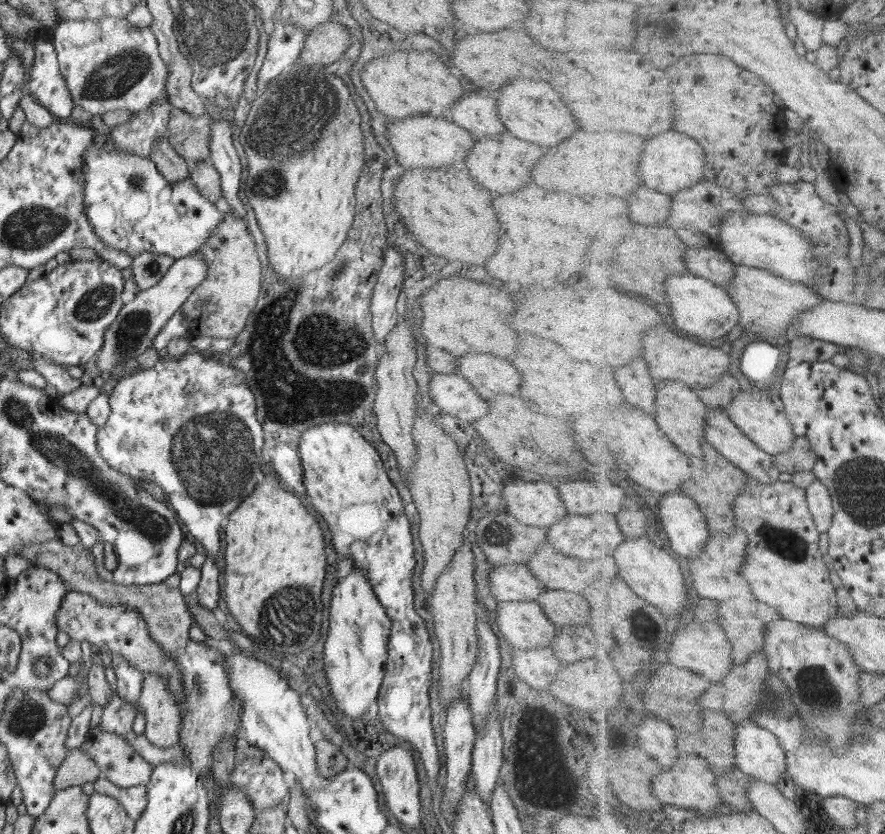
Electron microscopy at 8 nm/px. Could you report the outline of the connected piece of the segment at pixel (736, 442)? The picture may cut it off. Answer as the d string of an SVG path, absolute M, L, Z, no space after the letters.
M712 409L708 427L706 427L708 442L714 445L722 455L728 456L732 462L741 466L746 472L749 472L751 476L757 478L760 482L766 484L778 482L783 470L777 463L777 456L758 446L758 444L756 444L756 442L754 442L736 423L737 422L728 411L716 411L716 409Z

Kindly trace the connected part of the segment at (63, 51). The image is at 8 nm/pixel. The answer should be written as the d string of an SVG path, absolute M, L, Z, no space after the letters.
M104 17L100 20L62 20L52 38L59 69L75 106L96 116L110 110L128 110L132 115L146 112L149 106L168 97L165 90L167 66L161 59L158 40L151 28L132 25L127 18Z

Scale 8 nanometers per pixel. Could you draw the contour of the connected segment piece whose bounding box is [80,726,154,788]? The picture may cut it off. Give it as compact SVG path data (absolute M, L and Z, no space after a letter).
M90 728L82 747L102 774L115 785L130 788L146 785L152 766L121 734Z

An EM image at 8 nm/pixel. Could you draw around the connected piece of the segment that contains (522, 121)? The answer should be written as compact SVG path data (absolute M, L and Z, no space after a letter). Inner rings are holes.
M512 80L500 92L497 113L508 130L512 130L518 138L524 138L534 144L556 146L560 140L566 140L566 136L570 136L572 132L572 114L568 112L560 94L544 82ZM528 120L534 120L534 122L528 122Z

